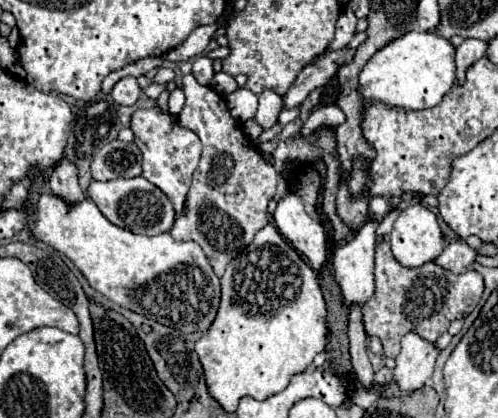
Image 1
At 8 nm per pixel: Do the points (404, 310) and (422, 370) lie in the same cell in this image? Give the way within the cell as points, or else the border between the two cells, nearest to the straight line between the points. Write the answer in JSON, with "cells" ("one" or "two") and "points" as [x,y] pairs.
{"cells":"two","points":[[395,359],[400,353],[402,338],[410,332],[415,332],[424,340],[435,344]]}

